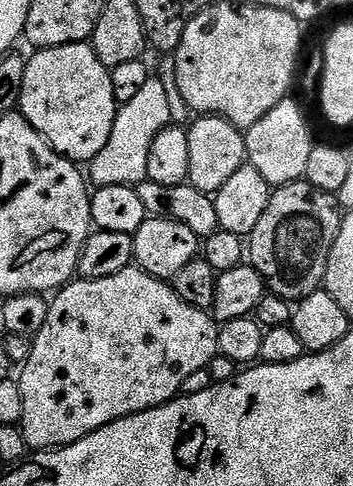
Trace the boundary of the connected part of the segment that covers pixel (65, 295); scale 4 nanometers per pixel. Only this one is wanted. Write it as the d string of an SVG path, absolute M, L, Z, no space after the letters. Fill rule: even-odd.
M137 266L125 268L116 274L108 274L108 278L75 279L50 300L50 309L48 310L48 319L44 321L44 330L40 330L40 334L33 337L28 362L21 365L20 368L22 376L20 375L18 385L20 386L20 394L24 398L24 414L20 427L26 439L27 449L64 448L72 442L80 442L80 438L84 438L120 418L128 418L132 414L140 414L144 410L152 410L156 406L167 404L181 393L184 381L191 374L196 374L196 370L201 368L209 368L212 358L219 355L218 330L219 325L210 312L200 310L196 306L188 306L188 302L184 302L184 298L180 298L180 294L176 294L176 290L167 281L158 280Z

